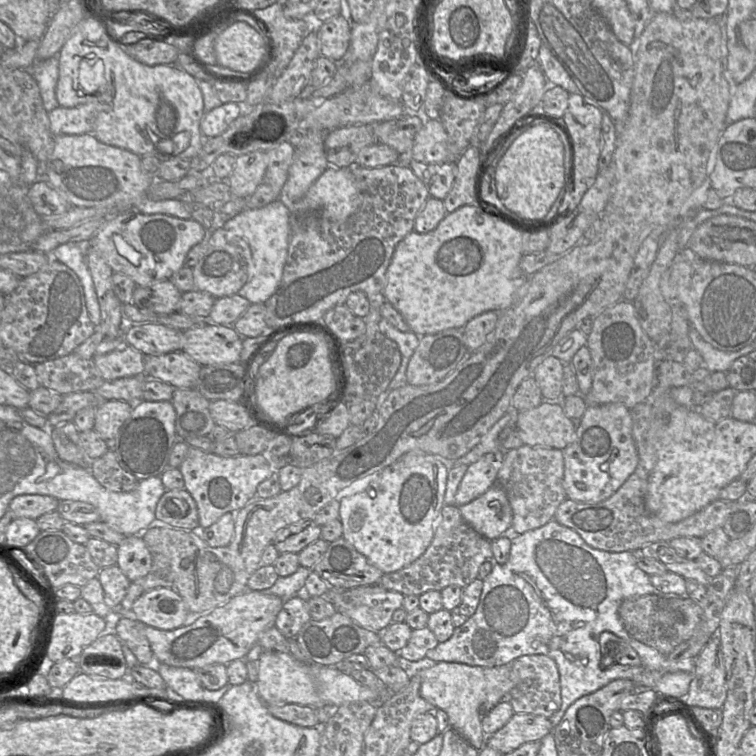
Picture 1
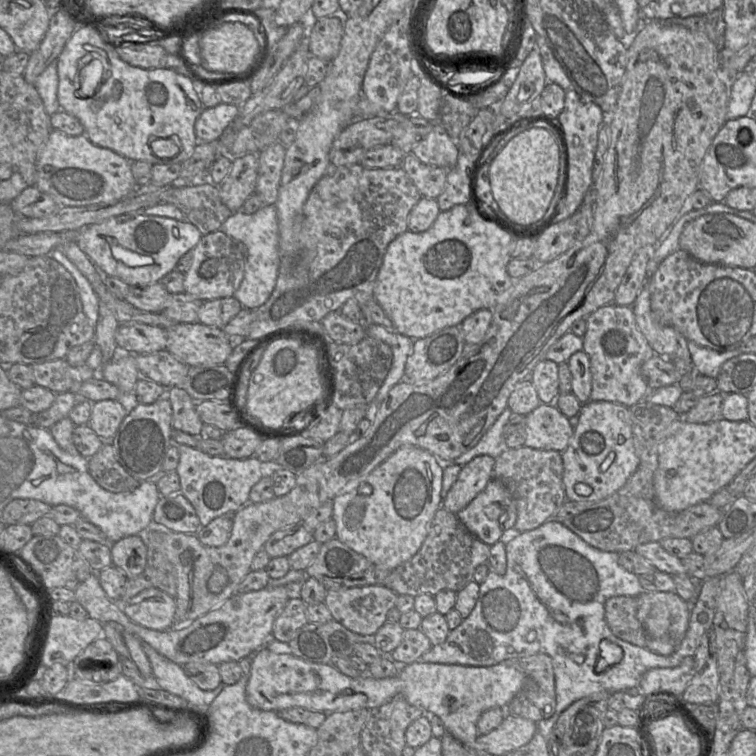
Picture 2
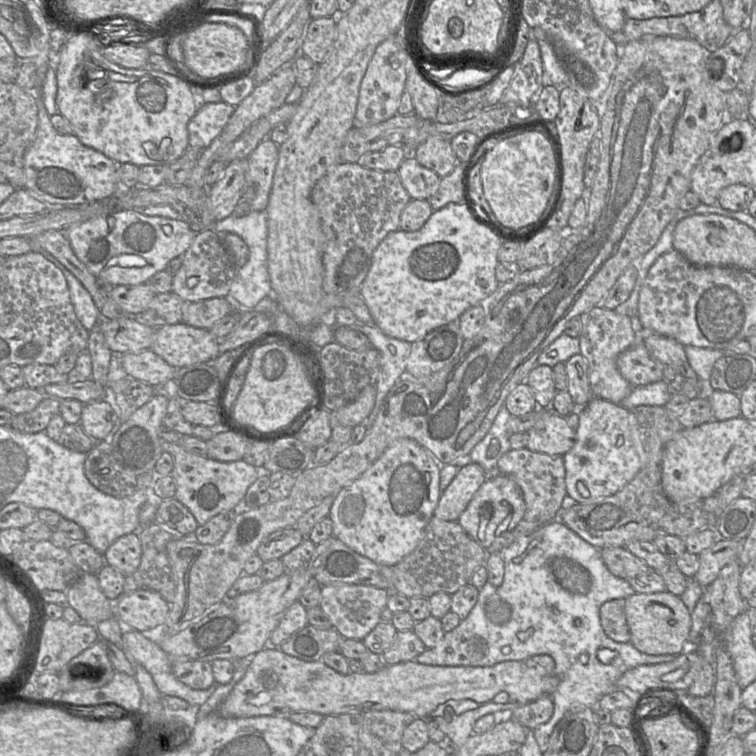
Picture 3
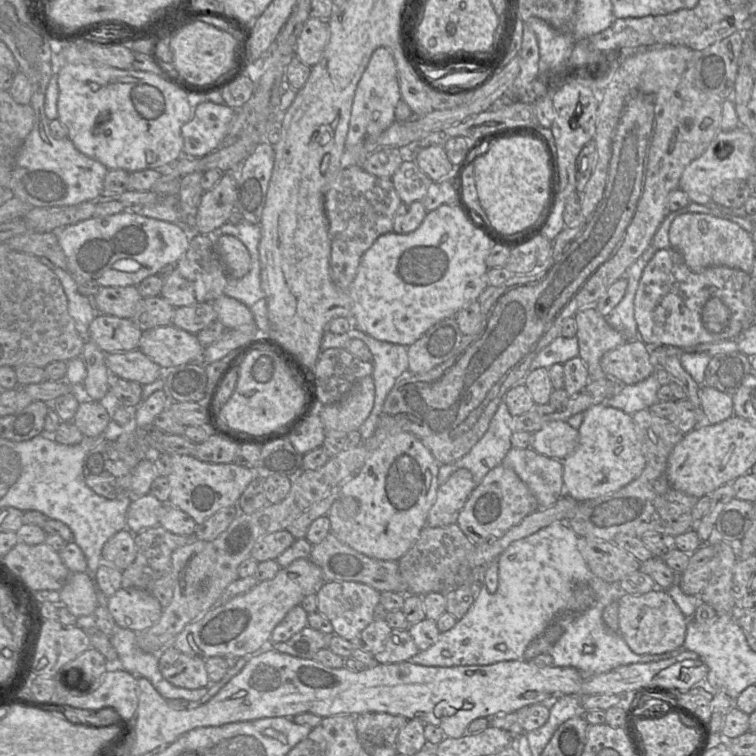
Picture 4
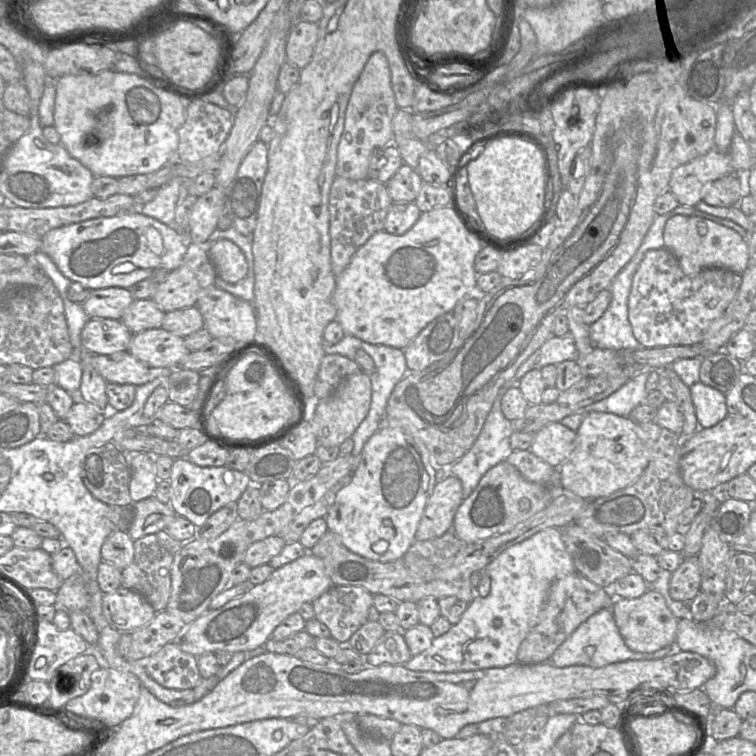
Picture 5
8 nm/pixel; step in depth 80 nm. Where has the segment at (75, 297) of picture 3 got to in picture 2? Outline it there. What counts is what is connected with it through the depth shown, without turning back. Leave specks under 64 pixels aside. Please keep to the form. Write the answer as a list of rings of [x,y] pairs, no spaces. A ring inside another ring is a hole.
[[[59,248],[53,249],[47,255],[66,268],[76,281],[78,286],[83,312],[89,324],[95,328],[99,315],[99,299],[95,294],[88,279],[81,271],[65,256]]]

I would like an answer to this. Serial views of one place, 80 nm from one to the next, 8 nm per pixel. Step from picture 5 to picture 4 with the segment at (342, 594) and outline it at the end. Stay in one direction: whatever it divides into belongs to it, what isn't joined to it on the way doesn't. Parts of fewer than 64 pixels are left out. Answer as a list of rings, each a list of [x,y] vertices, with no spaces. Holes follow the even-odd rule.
[[[324,582],[316,594],[317,611],[331,622],[334,634],[351,641],[374,621],[374,608],[380,603],[380,595],[381,592],[359,582]]]

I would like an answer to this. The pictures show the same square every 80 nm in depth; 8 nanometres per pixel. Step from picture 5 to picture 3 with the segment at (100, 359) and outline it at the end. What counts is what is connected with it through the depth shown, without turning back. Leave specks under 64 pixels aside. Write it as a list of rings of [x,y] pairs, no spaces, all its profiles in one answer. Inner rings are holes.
[[[151,349],[124,353],[122,366],[129,377],[146,382],[153,387],[171,381],[176,371],[176,368]]]

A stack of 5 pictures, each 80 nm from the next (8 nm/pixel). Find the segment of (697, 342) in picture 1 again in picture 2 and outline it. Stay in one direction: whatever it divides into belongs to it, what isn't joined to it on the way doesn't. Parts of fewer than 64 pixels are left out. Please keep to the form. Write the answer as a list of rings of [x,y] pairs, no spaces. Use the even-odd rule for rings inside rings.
[[[688,341],[688,349],[691,360],[700,375],[716,378],[720,368],[727,360],[742,354],[740,349],[732,349],[725,352],[718,352]]]

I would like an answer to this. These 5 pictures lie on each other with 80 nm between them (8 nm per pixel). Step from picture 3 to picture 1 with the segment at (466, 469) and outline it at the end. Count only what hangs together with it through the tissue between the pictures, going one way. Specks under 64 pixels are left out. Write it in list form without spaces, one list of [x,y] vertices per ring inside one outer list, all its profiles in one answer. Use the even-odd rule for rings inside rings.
[[[499,449],[483,455],[468,466],[457,493],[455,505],[460,507],[484,494],[497,483],[497,474],[502,466],[504,451]]]

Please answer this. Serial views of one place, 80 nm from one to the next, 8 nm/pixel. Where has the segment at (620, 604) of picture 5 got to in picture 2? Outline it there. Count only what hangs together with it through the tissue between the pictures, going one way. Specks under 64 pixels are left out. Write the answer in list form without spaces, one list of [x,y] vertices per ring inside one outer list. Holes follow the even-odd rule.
[[[644,592],[638,597],[637,618],[648,634],[646,648],[660,655],[672,655],[689,627],[691,604],[674,592]]]

